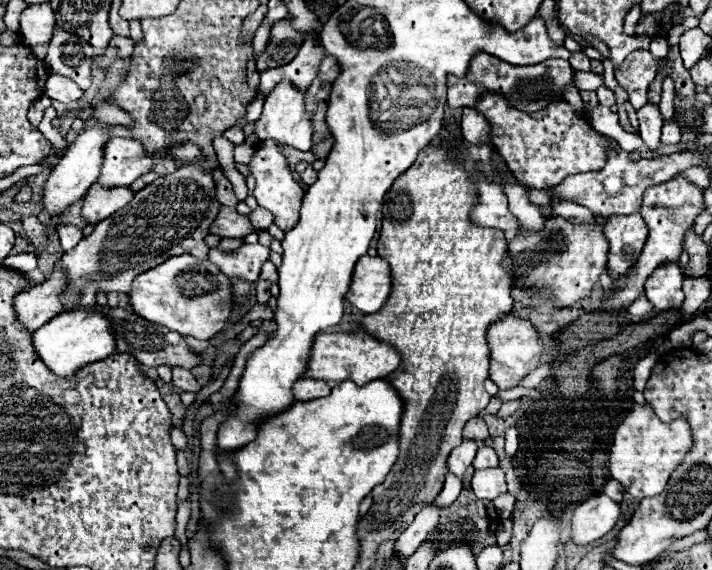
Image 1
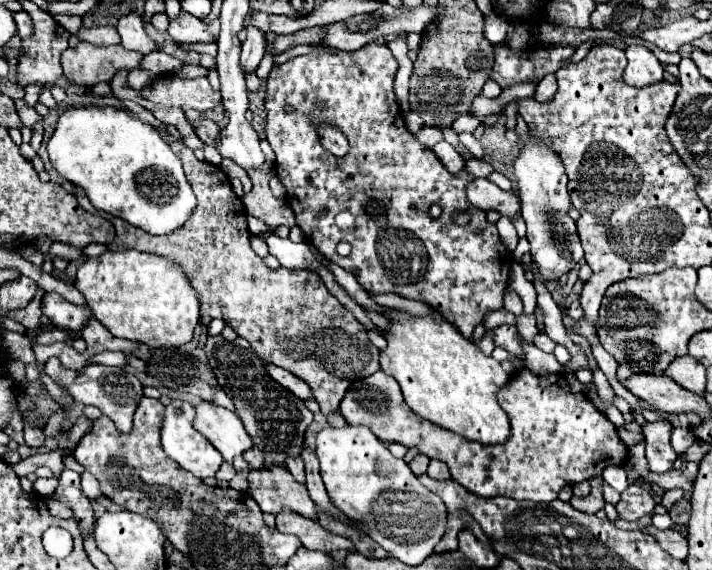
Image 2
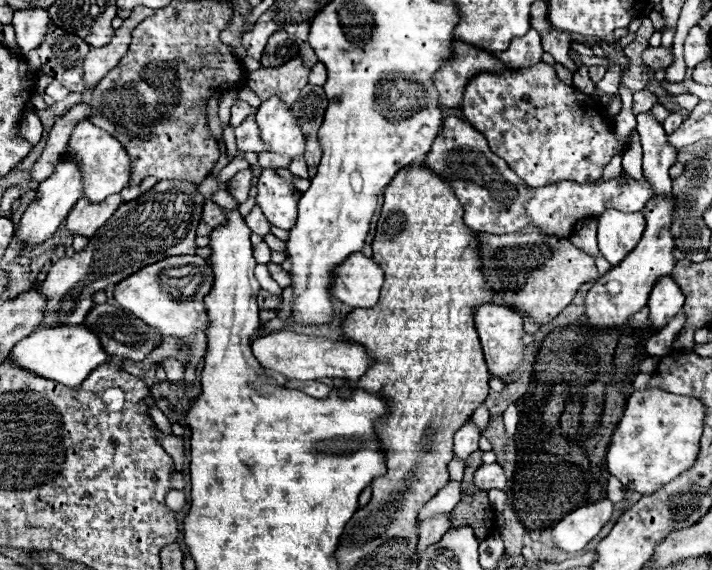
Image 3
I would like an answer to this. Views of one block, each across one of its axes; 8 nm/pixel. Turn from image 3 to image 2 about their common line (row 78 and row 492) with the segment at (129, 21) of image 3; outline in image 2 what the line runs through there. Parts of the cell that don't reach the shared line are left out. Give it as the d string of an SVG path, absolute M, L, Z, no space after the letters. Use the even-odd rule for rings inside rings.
M84 472L84 474L82 474L82 490L84 490L84 494L86 494L90 500L96 500L98 496L102 496L100 484L98 484L98 480L96 480L90 472Z

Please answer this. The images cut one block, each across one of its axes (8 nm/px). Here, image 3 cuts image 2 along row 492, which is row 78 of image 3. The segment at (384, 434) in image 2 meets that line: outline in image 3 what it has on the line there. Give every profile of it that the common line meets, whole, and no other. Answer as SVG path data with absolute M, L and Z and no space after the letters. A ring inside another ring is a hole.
M538 62L528 70L506 70L504 74L484 72L472 78L464 92L464 116L486 136L490 150L504 158L508 166L532 188L548 186L560 180L594 182L602 176L604 166L612 160L618 148L616 134L608 128L600 102L576 88L562 84L552 66L544 62ZM522 96L528 96L530 102L524 102Z

